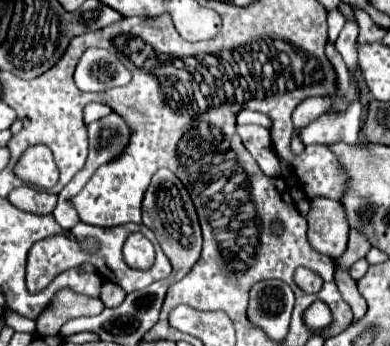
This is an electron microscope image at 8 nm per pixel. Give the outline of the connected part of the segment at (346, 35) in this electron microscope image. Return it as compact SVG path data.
M348 20L346 26L342 28L338 40L336 40L336 48L342 54L344 62L348 64L350 72L354 72L356 62L358 62L358 54L356 54L356 36L358 36L358 24L356 20Z

